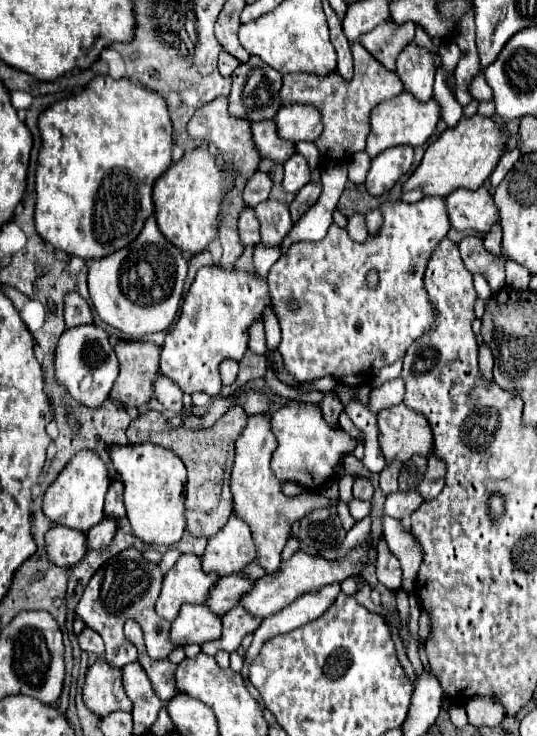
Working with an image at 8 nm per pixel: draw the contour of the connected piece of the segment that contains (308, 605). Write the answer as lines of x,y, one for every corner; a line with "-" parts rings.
328,584
318,592
310,592
310,594
302,594
300,598
296,598
290,606
286,606
284,610
280,610
278,614
266,618
262,622
262,626
254,632
254,642
252,646
246,650
246,658
244,658
244,666
250,668
252,658
260,652
260,646
270,638
276,636
280,632
290,632
298,626
302,626
304,622
310,622
312,618
318,618
320,614
324,614
324,610
328,608
328,604
334,602
336,594
340,592
340,584

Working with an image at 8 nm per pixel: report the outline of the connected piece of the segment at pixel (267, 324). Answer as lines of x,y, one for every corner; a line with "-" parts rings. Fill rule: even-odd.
271,309
264,313
264,329
268,350
276,350
281,340
281,330
278,319

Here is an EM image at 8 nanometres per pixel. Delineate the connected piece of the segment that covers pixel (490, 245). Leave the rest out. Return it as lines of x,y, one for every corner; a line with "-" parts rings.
496,224
496,226
492,226
492,230
486,234
486,238
484,238
484,246
486,246
486,250
488,252
492,252
492,254
502,254
502,248
500,248
500,240
502,240
502,228
500,228
500,224

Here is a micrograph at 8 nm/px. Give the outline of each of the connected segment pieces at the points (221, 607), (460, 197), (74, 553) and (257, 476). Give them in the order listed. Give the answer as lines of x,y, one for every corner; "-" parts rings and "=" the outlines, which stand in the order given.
240,572
228,576
228,578
220,578
218,586
214,586
206,598
206,606
208,610
212,610
214,614
224,614
230,608
234,608
240,600
240,596
252,586
254,580
244,578
=
458,188
444,196
446,214
454,230
478,230
486,234
490,226
498,220
498,208
494,206
488,188
466,190
=
54,526
46,532
46,554
56,566
74,566
86,554
84,532
70,530
66,526
=
254,414
248,418
246,430
240,434
236,442
236,460
232,468
232,496
234,496
234,514
242,518
254,538
256,546
256,564
266,570
266,574
274,574
282,566
282,550
290,538
290,528
294,522
304,518
310,510
316,506
328,506
328,502
322,494
314,490
306,490
296,498
288,498
282,494
282,484
276,480
276,476
270,470
270,456
276,448
276,438
270,430
270,422
266,416

